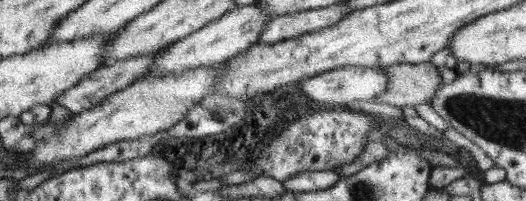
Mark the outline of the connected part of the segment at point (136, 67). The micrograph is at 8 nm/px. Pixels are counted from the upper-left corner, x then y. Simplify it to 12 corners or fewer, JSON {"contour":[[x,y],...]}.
{"contour":[[155,53],[102,65],[54,103],[73,115],[131,86]]}

